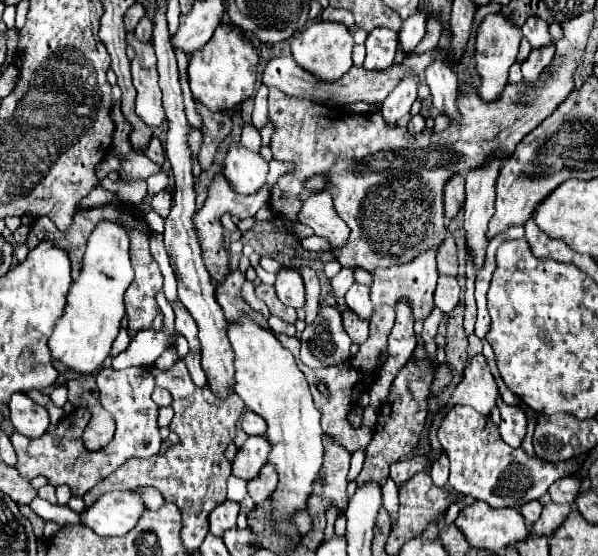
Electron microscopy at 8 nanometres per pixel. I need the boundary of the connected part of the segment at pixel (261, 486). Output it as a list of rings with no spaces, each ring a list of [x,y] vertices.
[[[267,463],[255,479],[247,481],[247,491],[249,491],[251,499],[255,501],[255,505],[261,507],[263,501],[269,499],[269,495],[275,491],[275,485],[277,485],[277,475],[273,475],[273,467],[269,467],[269,463]]]

